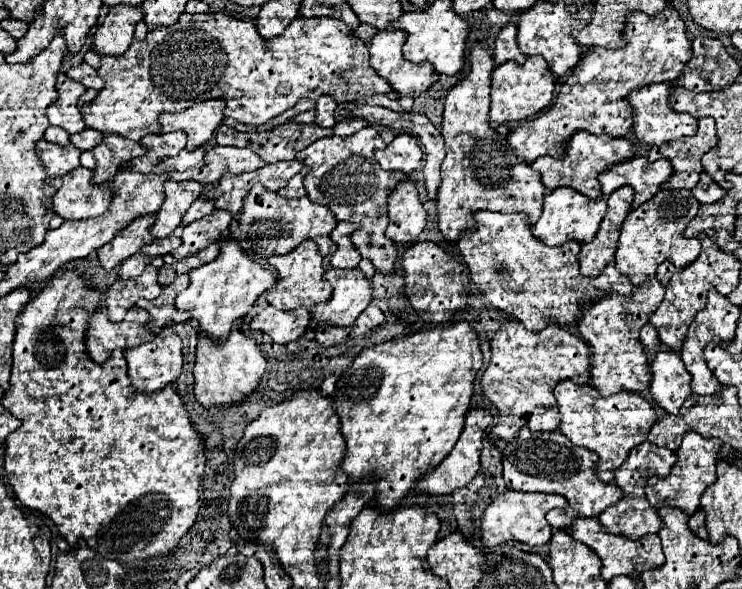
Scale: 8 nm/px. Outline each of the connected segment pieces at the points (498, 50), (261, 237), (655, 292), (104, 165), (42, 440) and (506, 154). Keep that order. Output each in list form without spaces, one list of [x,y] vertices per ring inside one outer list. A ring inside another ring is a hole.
[[[507,23],[495,39],[495,61],[497,61],[497,65],[501,65],[507,61],[525,63],[525,59],[527,59],[527,55],[523,55],[517,45],[517,25]]]
[[[259,183],[249,191],[237,221],[239,221],[239,233],[243,235],[243,239],[251,243],[251,251],[265,259],[271,255],[287,255],[289,251],[293,251],[297,245],[301,245],[307,239],[313,239],[317,243],[319,253],[323,257],[331,255],[337,249],[329,237],[333,227],[337,225],[335,215],[333,211],[329,211],[329,207],[313,203],[307,197],[301,197],[301,199],[279,197],[277,193],[267,191]]]
[[[651,277],[647,283],[633,289],[631,297],[605,295],[593,305],[585,305],[583,317],[579,321],[579,331],[593,353],[591,385],[603,395],[615,395],[621,391],[641,393],[651,385],[651,367],[647,363],[645,349],[639,341],[641,327],[649,321],[649,315],[657,311],[661,299],[665,297],[665,287]]]
[[[105,135],[103,143],[93,149],[93,155],[97,159],[93,183],[113,187],[113,179],[123,169],[123,165],[143,157],[145,153],[145,147],[141,147],[139,143],[121,139],[121,135]]]
[[[59,271],[51,277],[51,281],[31,299],[18,315],[15,325],[16,333],[13,344],[13,371],[11,371],[11,389],[3,393],[3,405],[9,409],[9,413],[17,419],[21,419],[21,427],[13,431],[5,441],[5,473],[7,479],[17,495],[17,499],[35,511],[41,511],[47,515],[59,529],[59,533],[65,537],[65,541],[75,547],[79,539],[85,539],[91,549],[101,553],[105,559],[115,559],[119,563],[137,563],[149,557],[161,557],[167,555],[177,547],[177,541],[189,531],[189,527],[195,523],[201,497],[199,487],[203,481],[203,469],[205,469],[205,453],[203,453],[203,441],[199,433],[193,429],[189,421],[189,413],[181,401],[181,397],[173,391],[171,385],[167,385],[163,391],[153,393],[131,393],[131,383],[127,375],[127,363],[125,357],[109,357],[105,365],[93,363],[86,353],[84,339],[86,328],[92,314],[103,305],[103,295],[99,289],[87,281],[77,271]],[[63,325],[63,331],[57,333],[48,326]]]
[[[483,43],[471,47],[471,71],[459,81],[445,99],[443,113],[443,137],[447,155],[441,165],[441,187],[437,199],[439,231],[443,239],[455,245],[463,233],[475,229],[475,211],[497,211],[497,213],[525,213],[527,223],[533,227],[541,215],[545,187],[531,169],[521,163],[509,143],[489,127],[489,79],[493,73],[493,57]]]

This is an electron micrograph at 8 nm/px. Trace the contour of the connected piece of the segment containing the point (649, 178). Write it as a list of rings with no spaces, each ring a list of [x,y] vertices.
[[[635,157],[629,163],[619,163],[611,167],[609,171],[599,175],[603,195],[611,195],[615,189],[629,185],[635,189],[635,199],[633,199],[633,209],[639,207],[641,203],[649,201],[659,189],[661,183],[669,181],[673,175],[673,165],[667,161],[655,161],[649,163],[643,157]]]

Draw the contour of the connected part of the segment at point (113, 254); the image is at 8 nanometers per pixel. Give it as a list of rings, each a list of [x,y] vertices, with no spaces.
[[[151,215],[141,217],[137,221],[133,221],[131,225],[127,225],[123,231],[119,231],[117,239],[113,239],[111,243],[107,243],[105,247],[97,249],[99,255],[99,263],[109,271],[115,269],[117,265],[121,265],[125,259],[129,259],[131,255],[135,255],[143,245],[153,243],[153,235],[149,233],[149,227],[153,225]]]

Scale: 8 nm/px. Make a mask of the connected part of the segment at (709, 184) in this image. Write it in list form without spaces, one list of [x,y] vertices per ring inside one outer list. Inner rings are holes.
[[[703,171],[699,183],[691,189],[691,193],[701,205],[707,205],[707,203],[717,203],[719,199],[723,199],[725,189],[721,189],[717,183],[713,183],[713,179]]]

